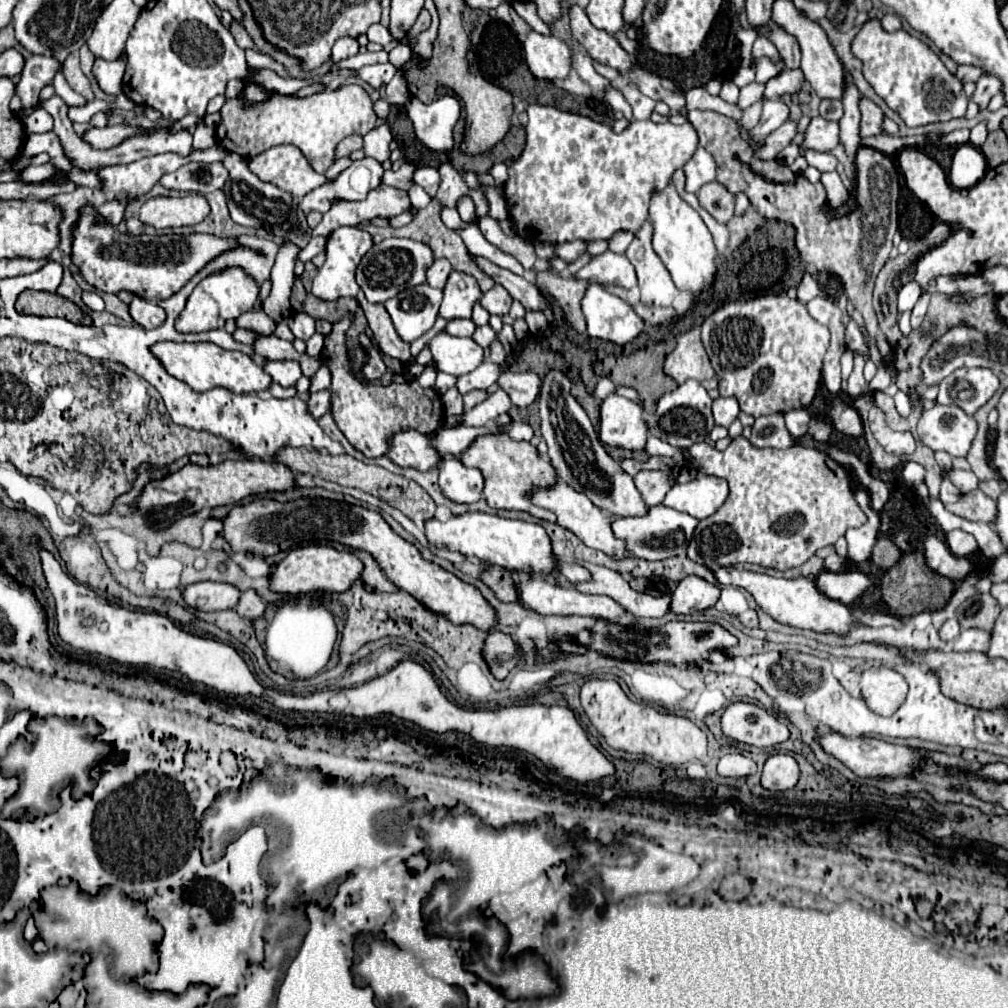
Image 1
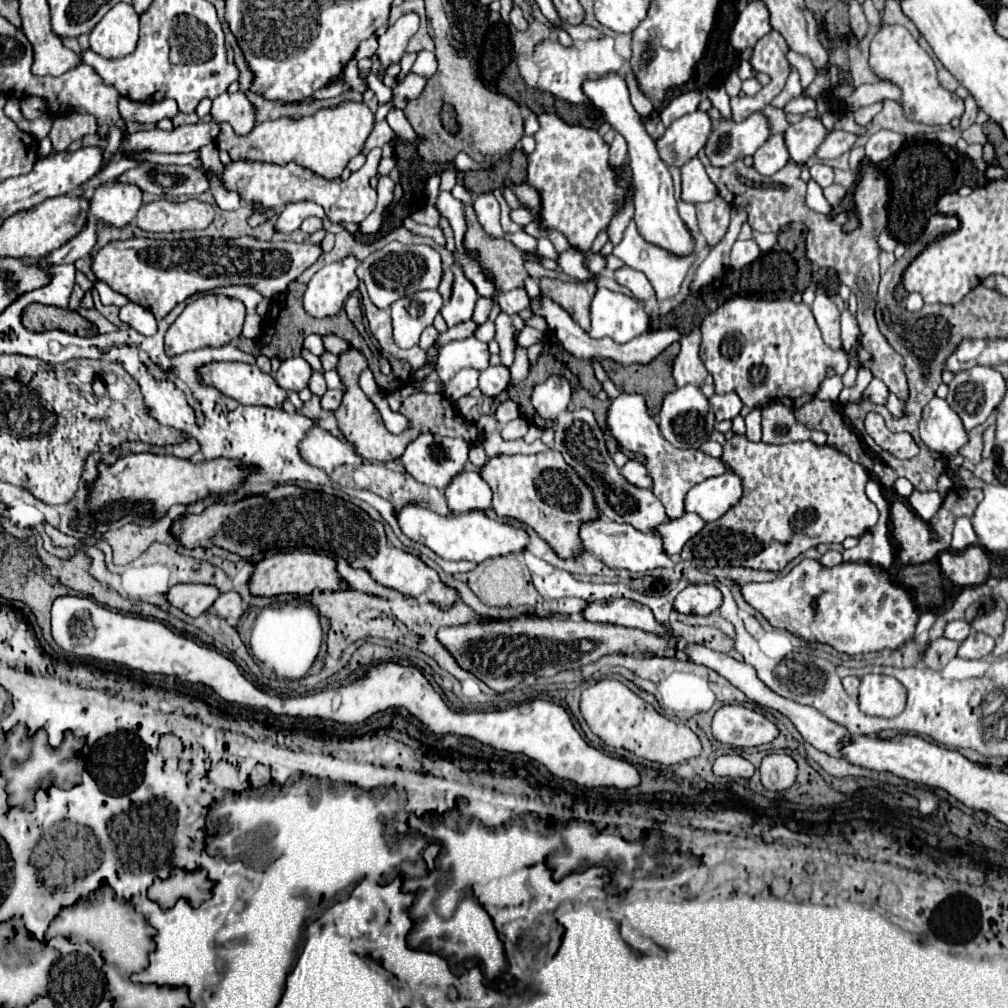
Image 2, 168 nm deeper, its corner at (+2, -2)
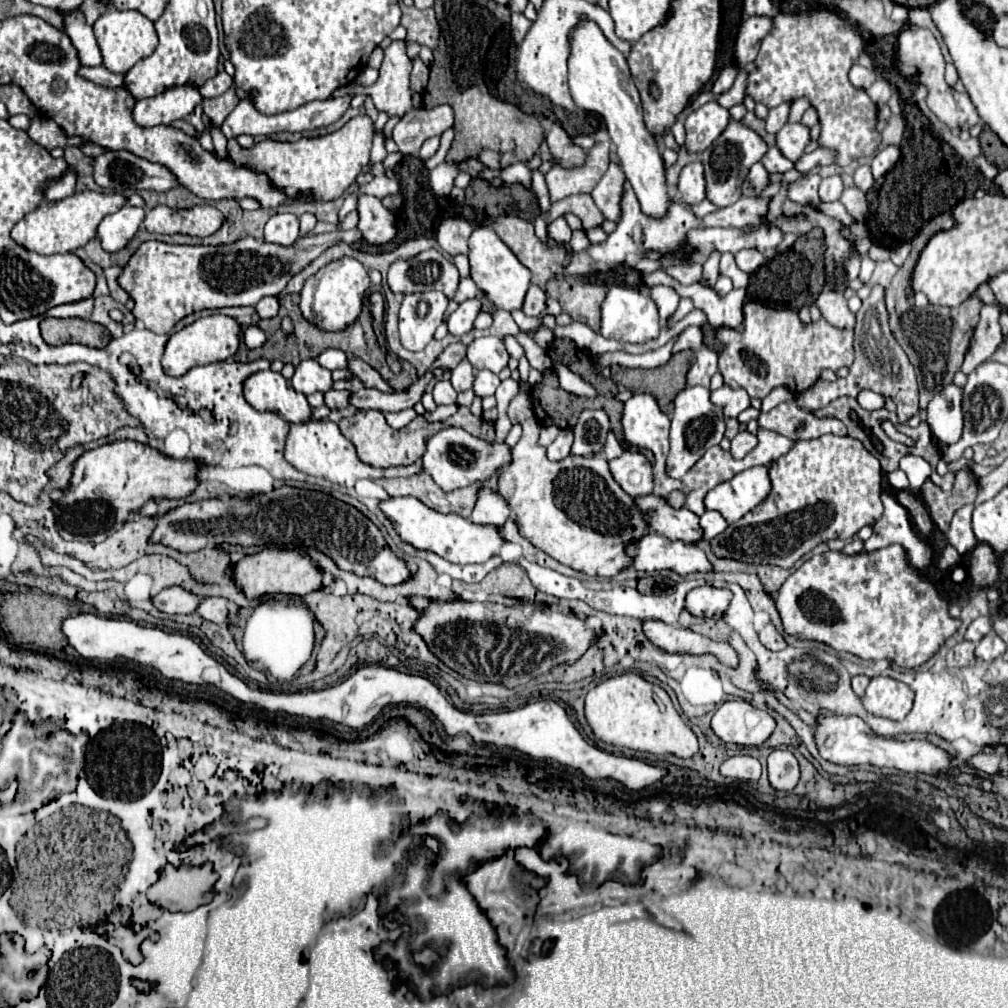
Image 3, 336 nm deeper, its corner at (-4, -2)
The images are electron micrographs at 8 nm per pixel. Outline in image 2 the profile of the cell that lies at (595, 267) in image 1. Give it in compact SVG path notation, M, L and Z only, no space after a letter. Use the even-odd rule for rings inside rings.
M628 266L620 268L620 270L614 272L614 278L616 278L622 286L630 288L630 292L634 294L634 298L638 298L640 302L648 302L648 300L654 300L654 298L656 298L654 288L652 288L652 284L648 282L648 278L646 278L642 272L636 272L634 268L628 268Z

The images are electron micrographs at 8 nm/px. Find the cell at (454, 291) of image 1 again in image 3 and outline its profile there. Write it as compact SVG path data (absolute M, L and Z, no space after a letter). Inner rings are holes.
M478 296L474 300L464 300L458 306L458 310L448 318L450 334L454 334L454 336L468 334L472 330L472 324L474 324L480 308L482 308L482 300Z

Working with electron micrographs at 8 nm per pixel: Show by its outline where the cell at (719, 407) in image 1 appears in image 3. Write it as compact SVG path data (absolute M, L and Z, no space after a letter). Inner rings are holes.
M722 386L720 390L712 392L712 402L722 408L724 418L736 418L742 410L750 406L750 398L744 388L732 390L728 386Z

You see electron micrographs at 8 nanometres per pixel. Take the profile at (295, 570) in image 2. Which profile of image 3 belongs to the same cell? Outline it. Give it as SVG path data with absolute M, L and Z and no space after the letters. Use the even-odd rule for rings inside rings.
M266 547L254 556L246 556L234 568L236 580L242 584L246 598L251 601L274 594L306 596L322 588L322 570L308 554L296 549Z

